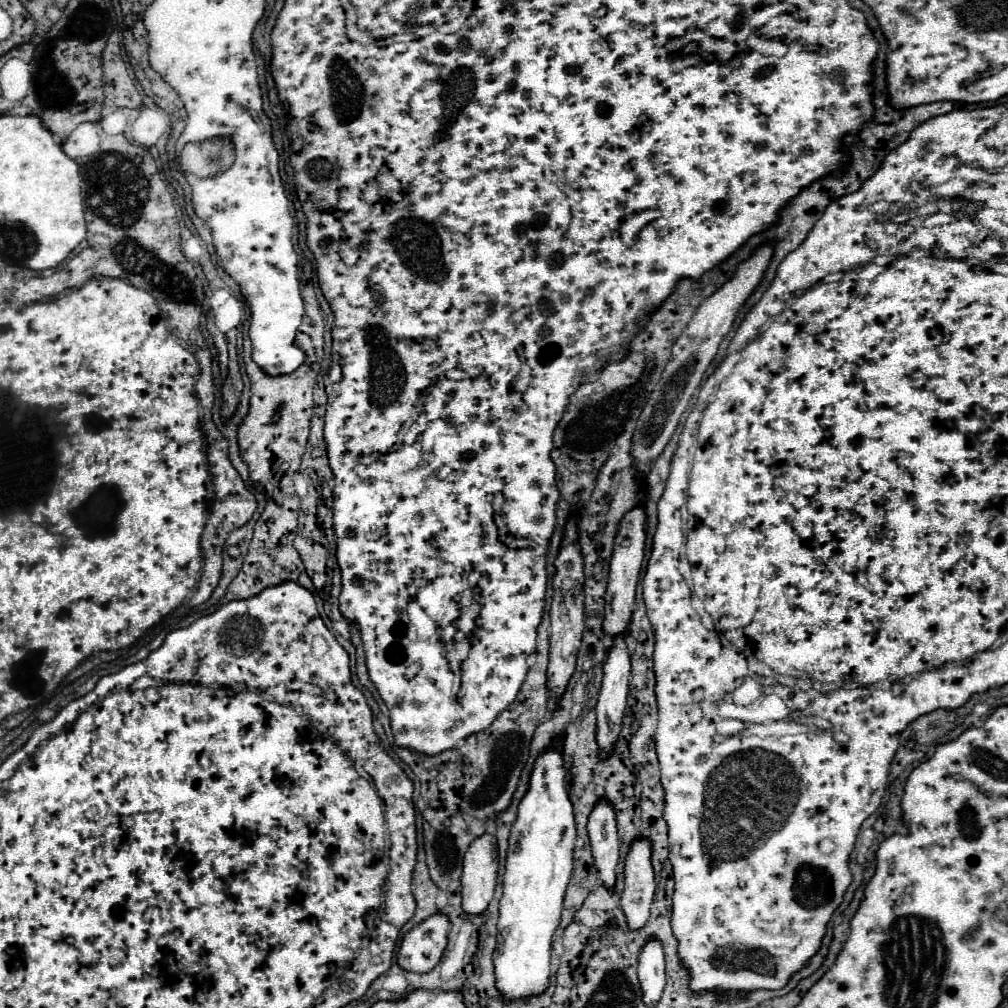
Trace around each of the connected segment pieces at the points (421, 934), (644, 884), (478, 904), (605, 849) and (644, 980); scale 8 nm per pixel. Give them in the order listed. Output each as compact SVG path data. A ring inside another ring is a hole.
M433 914L431 918L417 924L405 934L401 948L397 952L397 964L409 972L429 972L433 970L447 946L449 920L443 914Z
M635 840L625 860L625 890L619 906L629 930L639 930L649 920L649 906L655 894L655 876L649 856L649 844L645 844L645 840Z
M479 836L469 846L463 862L461 896L465 914L483 914L493 898L497 884L497 838Z
M599 800L595 804L587 830L599 878L607 890L613 890L619 870L619 836L615 826L615 812L607 800Z
M649 940L649 944L641 950L637 978L643 992L643 1002L647 1006L657 1004L665 988L665 956L657 940Z

